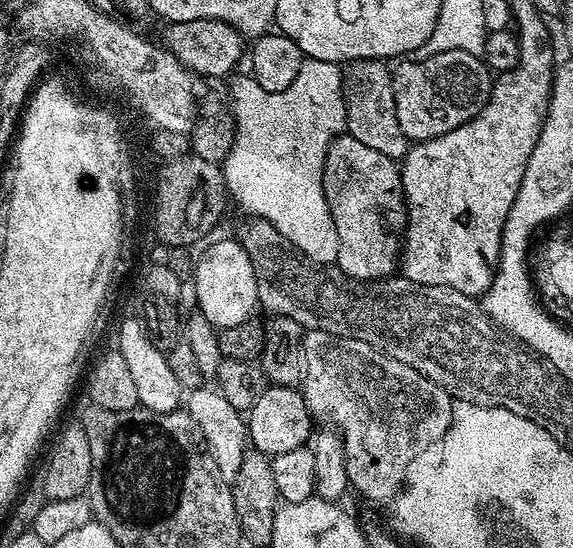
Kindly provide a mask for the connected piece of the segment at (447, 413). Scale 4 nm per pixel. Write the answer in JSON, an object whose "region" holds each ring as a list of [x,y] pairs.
{"region":[[[307,330],[301,347],[301,393],[312,419],[330,424],[343,440],[347,481],[352,491],[364,494],[371,502],[395,497],[404,485],[411,461],[429,444],[439,442],[451,423],[453,399],[421,372],[385,356],[361,340],[342,338],[329,332]]]}

